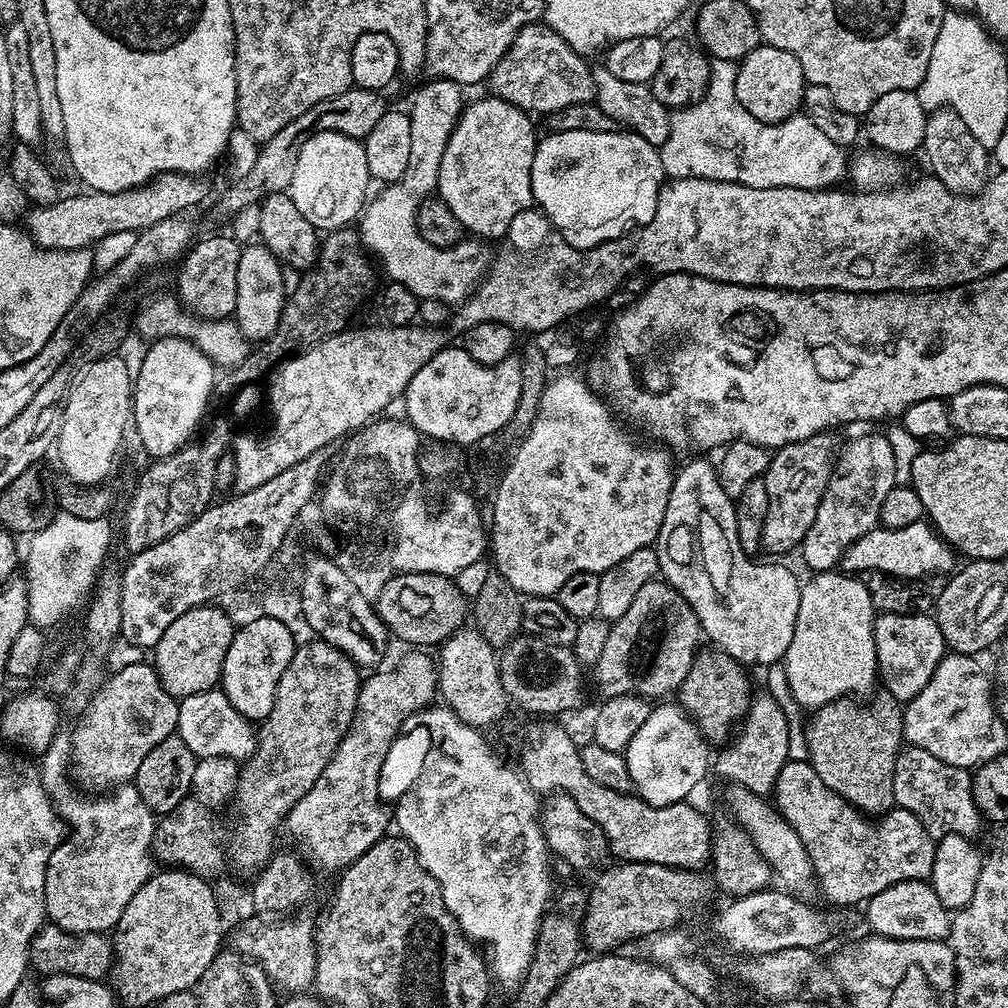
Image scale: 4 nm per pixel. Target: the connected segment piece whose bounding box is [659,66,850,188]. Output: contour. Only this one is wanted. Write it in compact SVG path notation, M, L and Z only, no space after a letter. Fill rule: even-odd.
M712 66L703 98L688 108L673 111L671 118L670 134L666 134L666 142L659 150L665 177L674 180L706 178L755 188L827 188L839 185L848 171L850 160L845 149L830 142L803 114L791 116L780 124L764 124L754 118L754 114L738 102L736 68L732 66L720 66L720 69Z

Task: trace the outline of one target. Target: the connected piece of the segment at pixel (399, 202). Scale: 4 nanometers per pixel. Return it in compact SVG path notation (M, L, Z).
M432 78L429 81L417 90L410 107L410 163L406 166L406 174L395 184L383 185L379 189L381 192L364 205L358 217L359 243L377 261L380 259L384 263L389 281L416 280L414 291L420 300L436 299L456 306L475 292L494 259L494 252L480 238L461 238L454 246L439 248L430 246L430 242L418 234L416 206L436 192L442 153L466 103L466 97L460 93L463 92L461 85L453 80Z

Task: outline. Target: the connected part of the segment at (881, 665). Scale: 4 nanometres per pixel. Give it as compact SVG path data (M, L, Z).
M879 613L872 625L878 680L883 691L889 692L895 700L901 702L913 700L922 686L930 682L930 674L934 674L938 662L946 655L942 630L938 630L935 615Z

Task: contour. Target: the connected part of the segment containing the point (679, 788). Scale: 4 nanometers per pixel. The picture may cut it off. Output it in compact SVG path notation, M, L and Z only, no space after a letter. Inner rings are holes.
M679 703L657 704L650 708L649 717L630 738L622 755L635 795L650 806L661 808L687 801L688 795L703 782L704 775L710 772L710 745Z

